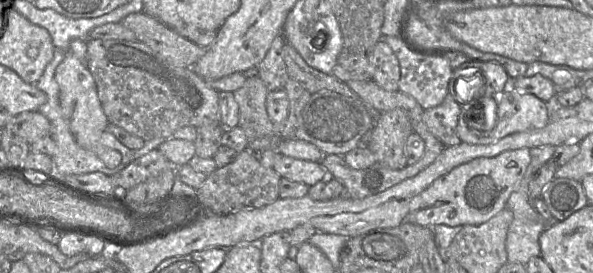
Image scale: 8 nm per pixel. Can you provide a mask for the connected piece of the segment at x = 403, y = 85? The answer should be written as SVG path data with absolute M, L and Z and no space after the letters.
M382 36L381 40L387 43L398 59L400 65L399 91L414 98L424 110L440 105L448 93L448 84L453 73L449 61L444 57L416 54L396 37Z

